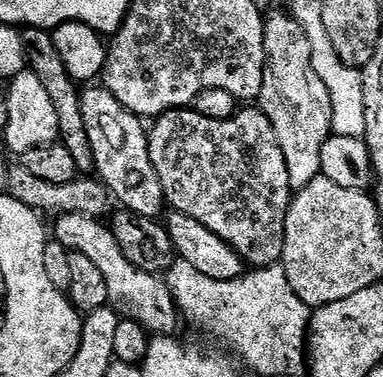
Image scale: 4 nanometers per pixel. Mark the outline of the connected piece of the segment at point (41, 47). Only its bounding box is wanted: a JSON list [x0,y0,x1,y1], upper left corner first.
[20,27,94,174]

